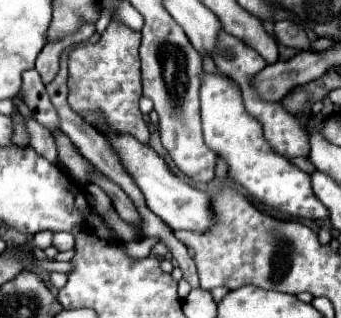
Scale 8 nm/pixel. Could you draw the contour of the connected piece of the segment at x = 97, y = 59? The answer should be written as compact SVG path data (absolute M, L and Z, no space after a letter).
M111 21L101 33L101 39L93 45L75 47L69 53L69 107L83 119L87 113L103 115L103 121L111 131L123 131L149 145L149 127L139 111L141 99L141 67L139 67L139 43L141 33L129 29L119 21Z

